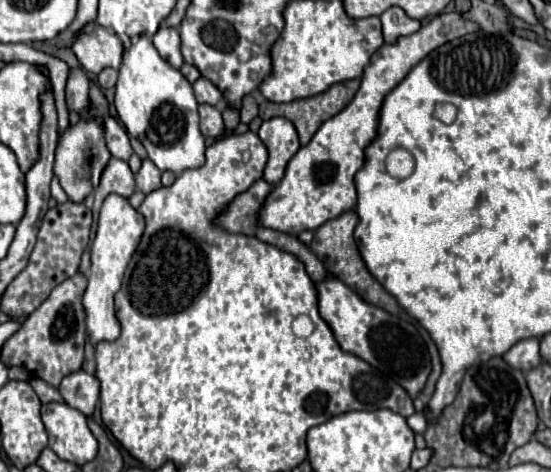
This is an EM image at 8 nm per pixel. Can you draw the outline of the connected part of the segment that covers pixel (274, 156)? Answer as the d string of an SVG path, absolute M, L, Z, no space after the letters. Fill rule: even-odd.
M272 117L262 123L258 135L268 149L268 163L264 167L262 177L270 185L276 185L284 177L284 169L286 169L290 157L300 149L298 133L288 119Z

